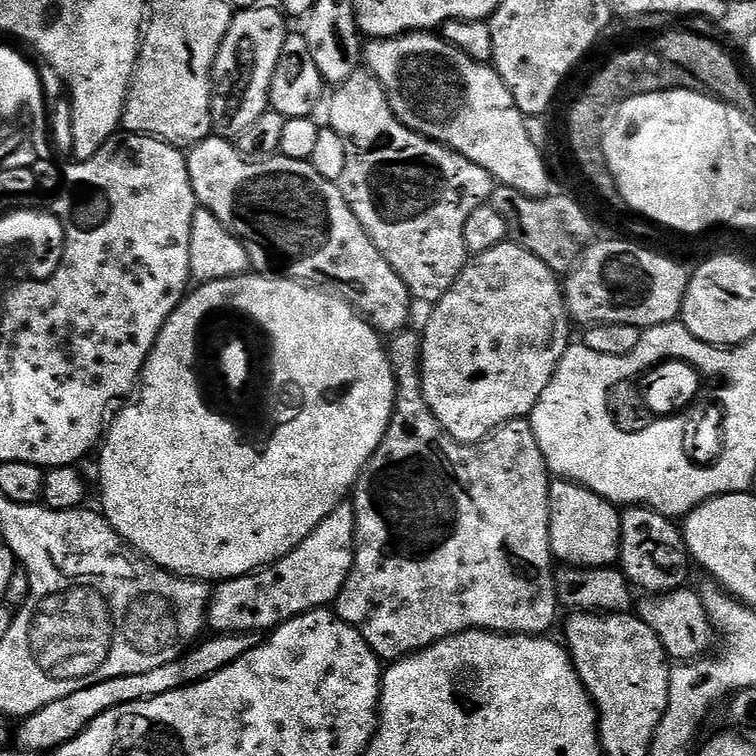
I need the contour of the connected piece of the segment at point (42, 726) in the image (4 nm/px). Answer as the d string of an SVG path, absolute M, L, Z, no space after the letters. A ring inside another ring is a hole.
M223 635L206 644L197 643L195 647L184 653L179 660L170 662L158 670L150 670L141 676L127 676L126 678L111 680L109 683L100 684L97 688L87 688L70 698L56 700L33 716L23 717L21 726L14 732L14 744L24 752L55 753L56 749L70 742L79 732L85 732L102 714L113 710L123 709L125 706L139 704L145 700L154 700L165 696L168 692L178 692L188 687L189 684L198 684L201 680L208 680L216 672L235 663L246 651L243 639L236 636Z

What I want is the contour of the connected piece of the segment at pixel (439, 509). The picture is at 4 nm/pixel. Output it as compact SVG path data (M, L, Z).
M405 330L395 333L387 341L386 347L388 349L388 360L392 364L392 373L396 379L396 401L394 402L394 410L390 418L390 426L386 430L386 434L382 438L382 442L378 446L378 450L369 459L368 464L364 467L363 472L360 474L359 480L356 481L354 489L354 511L356 514L356 553L354 554L354 562L350 574L346 578L346 582L340 591L340 597L336 600L334 605L335 615L338 617L340 623L349 624L355 632L361 636L362 639L368 644L368 647L376 653L377 657L384 662L397 662L404 660L405 657L410 657L413 654L420 653L441 641L448 640L449 637L459 637L461 634L472 634L478 629L484 634L544 634L548 627L556 620L556 612L558 613L558 601L556 599L556 582L554 579L554 571L552 572L552 564L554 565L554 557L552 555L552 547L550 546L550 510L548 509L548 490L550 487L550 473L546 462L542 458L542 452L538 450L538 442L532 433L532 425L527 419L514 420L510 424L505 424L503 428L496 429L487 440L473 444L471 446L464 446L459 449L460 456L456 456L458 445L455 440L451 439L447 432L441 428L440 424L434 418L434 414L430 410L430 406L424 397L422 390L422 382L420 381L420 342L422 339L419 331L412 332L413 330Z

